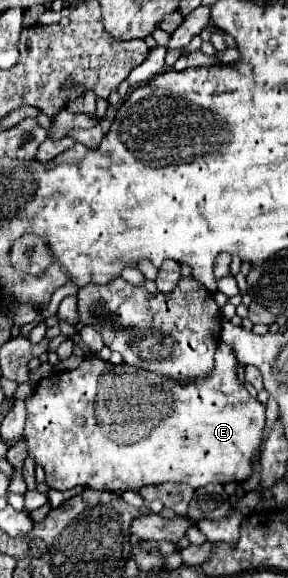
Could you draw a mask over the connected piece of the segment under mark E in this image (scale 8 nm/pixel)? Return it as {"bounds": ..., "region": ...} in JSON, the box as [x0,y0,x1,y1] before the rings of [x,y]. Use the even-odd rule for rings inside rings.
{"bounds":[24,342,266,492],"region":[[[224,342],[216,350],[216,366],[214,366],[212,374],[206,380],[196,380],[192,384],[174,384],[170,378],[140,370],[140,368],[134,370],[134,366],[128,366],[128,364],[114,366],[110,362],[96,358],[96,356],[88,356],[88,358],[84,358],[84,362],[76,370],[60,372],[56,376],[48,376],[48,378],[40,380],[36,384],[36,392],[26,398],[28,418],[26,418],[24,438],[28,444],[28,456],[34,458],[36,466],[44,468],[46,484],[54,490],[70,490],[76,486],[84,486],[84,488],[108,490],[108,492],[116,492],[116,490],[140,492],[144,486],[150,486],[150,484],[156,486],[156,484],[164,484],[164,482],[184,482],[192,488],[200,488],[200,486],[210,484],[210,482],[220,482],[220,484],[242,482],[244,478],[248,478],[252,474],[252,458],[260,450],[262,428],[264,428],[266,418],[264,418],[264,406],[256,398],[252,398],[244,386],[240,386],[238,376],[236,376],[236,368],[238,368],[238,360],[236,360],[232,348]]]}

